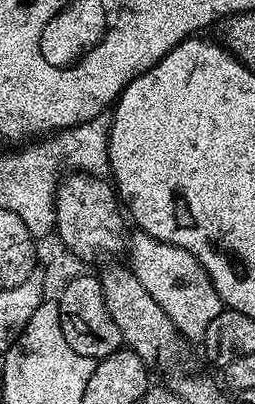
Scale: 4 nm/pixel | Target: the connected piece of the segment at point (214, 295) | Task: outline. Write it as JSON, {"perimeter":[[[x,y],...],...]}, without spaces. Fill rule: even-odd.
{"perimeter":[[[139,229],[133,232],[132,240],[126,243],[131,271],[138,281],[142,281],[146,293],[150,293],[150,297],[162,305],[166,317],[170,317],[185,340],[203,340],[210,321],[214,321],[222,310],[220,294],[214,289],[206,269],[186,249],[158,241]]]}

